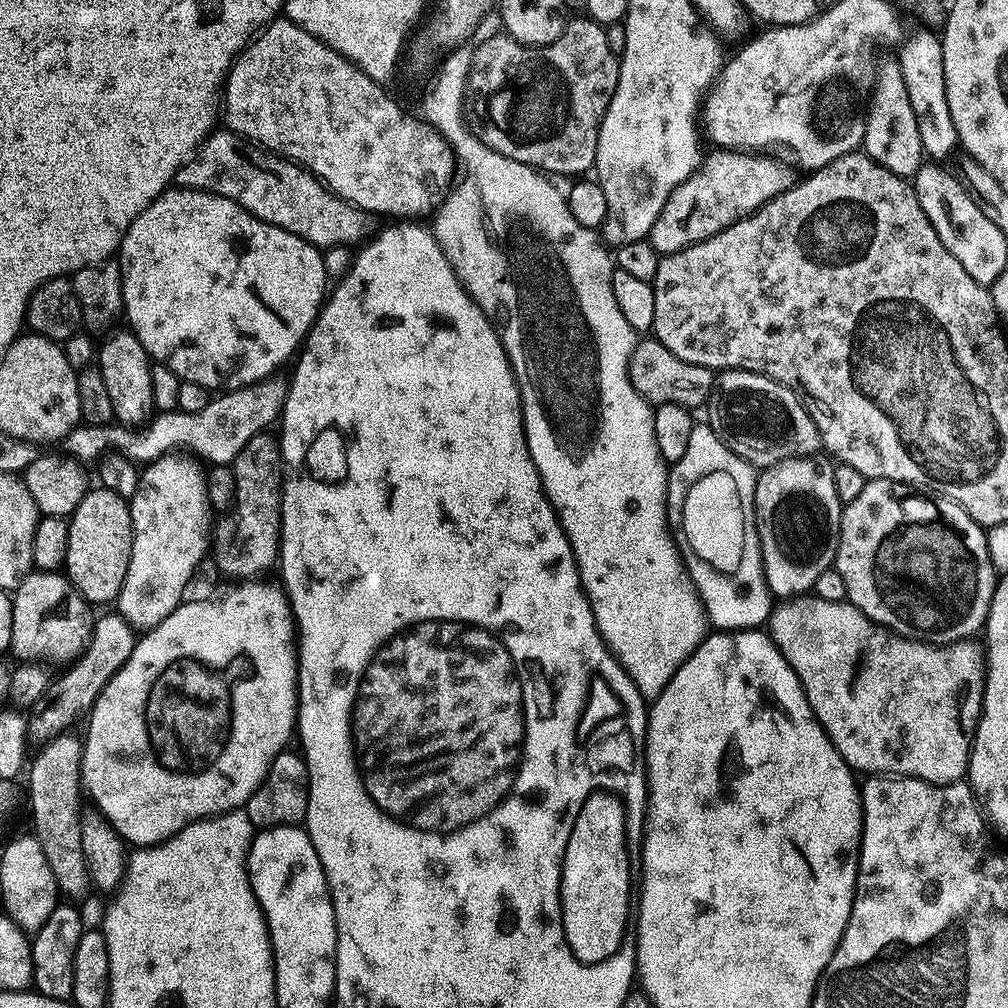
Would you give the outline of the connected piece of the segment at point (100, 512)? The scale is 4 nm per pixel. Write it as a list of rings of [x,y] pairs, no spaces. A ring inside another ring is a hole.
[[[93,487],[84,493],[82,502],[78,502],[78,506],[72,511],[68,529],[70,538],[64,559],[68,581],[89,605],[108,604],[111,600],[113,603],[122,590],[126,566],[130,566],[132,509],[129,501],[106,487]]]

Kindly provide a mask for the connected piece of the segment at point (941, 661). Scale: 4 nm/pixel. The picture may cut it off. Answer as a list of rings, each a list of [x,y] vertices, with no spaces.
[[[805,594],[785,601],[782,606],[773,607],[770,617],[770,635],[776,648],[786,658],[786,662],[796,671],[800,685],[804,687],[806,698],[814,710],[816,720],[824,727],[830,742],[842,754],[849,768],[864,774],[891,774],[894,776],[913,776],[916,780],[925,780],[928,784],[955,784],[965,779],[968,770],[968,754],[972,746],[976,722],[980,719],[980,701],[982,699],[982,652],[972,645],[971,639],[960,640],[955,644],[935,646],[918,640],[906,640],[895,632],[876,624],[862,610],[858,610],[847,600],[826,602],[815,594]]]

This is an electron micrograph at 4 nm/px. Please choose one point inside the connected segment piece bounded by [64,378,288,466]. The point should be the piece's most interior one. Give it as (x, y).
(219, 432)

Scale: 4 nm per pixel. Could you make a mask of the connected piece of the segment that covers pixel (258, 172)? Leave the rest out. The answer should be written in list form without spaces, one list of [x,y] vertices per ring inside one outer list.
[[[216,130],[209,135],[208,139],[192,153],[191,160],[180,169],[178,180],[183,187],[194,188],[198,192],[219,192],[221,196],[242,205],[247,212],[254,214],[260,220],[293,232],[321,250],[333,246],[352,246],[352,243],[364,232],[365,213],[361,212],[355,204],[350,204],[336,196],[307,168],[301,168],[299,164],[289,162],[275,154],[253,150],[241,137],[227,130]]]

